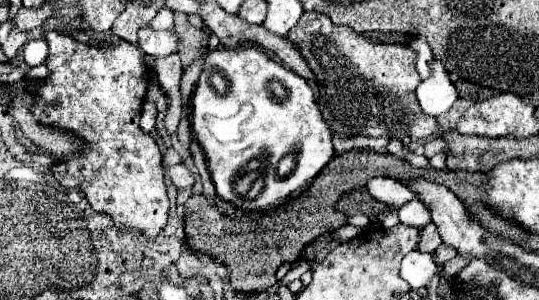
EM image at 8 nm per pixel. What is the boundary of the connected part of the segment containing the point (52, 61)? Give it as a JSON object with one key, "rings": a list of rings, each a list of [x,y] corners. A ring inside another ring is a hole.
{"rings":[[[46,32],[46,40],[48,40],[48,48],[50,48],[50,54],[46,58],[46,66],[50,68],[50,76],[34,88],[34,106],[32,106],[32,112],[36,116],[36,120],[40,124],[52,124],[52,126],[58,126],[58,128],[64,128],[64,130],[70,130],[78,136],[82,136],[88,144],[88,148],[80,154],[74,154],[70,158],[62,158],[58,164],[54,164],[52,168],[52,174],[56,176],[56,180],[64,186],[64,188],[76,188],[80,192],[86,194],[86,200],[90,202],[90,206],[96,210],[96,212],[104,212],[108,214],[116,226],[124,232],[128,230],[142,230],[146,238],[156,238],[156,234],[166,226],[166,218],[168,218],[168,196],[166,196],[166,184],[164,184],[164,170],[162,170],[162,156],[160,156],[160,150],[158,150],[158,144],[154,142],[154,138],[144,132],[140,128],[140,108],[142,108],[142,102],[144,102],[144,94],[146,94],[146,66],[142,62],[142,48],[140,46],[132,46],[128,42],[118,42],[116,46],[110,46],[110,48],[96,48],[96,46],[86,46],[86,44],[80,44],[76,42],[74,38],[70,36],[64,36],[64,34],[56,34],[56,32]]]}

